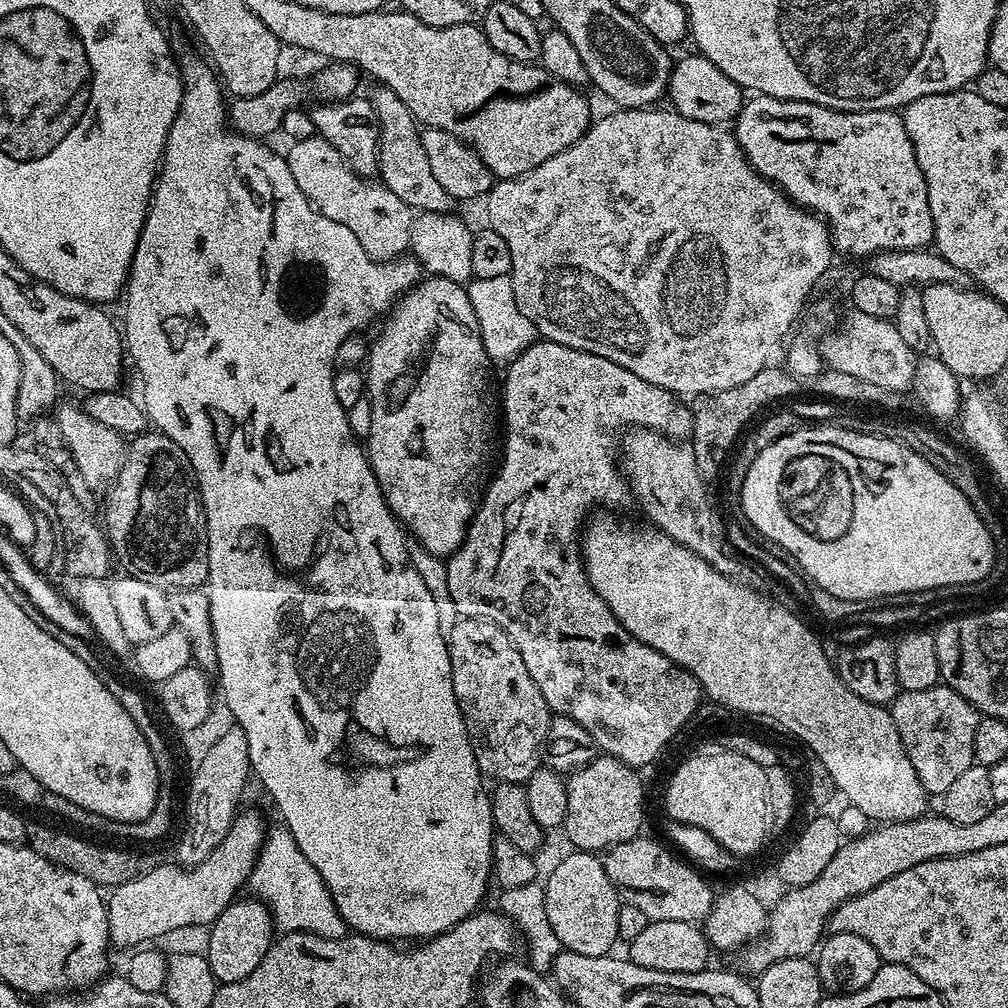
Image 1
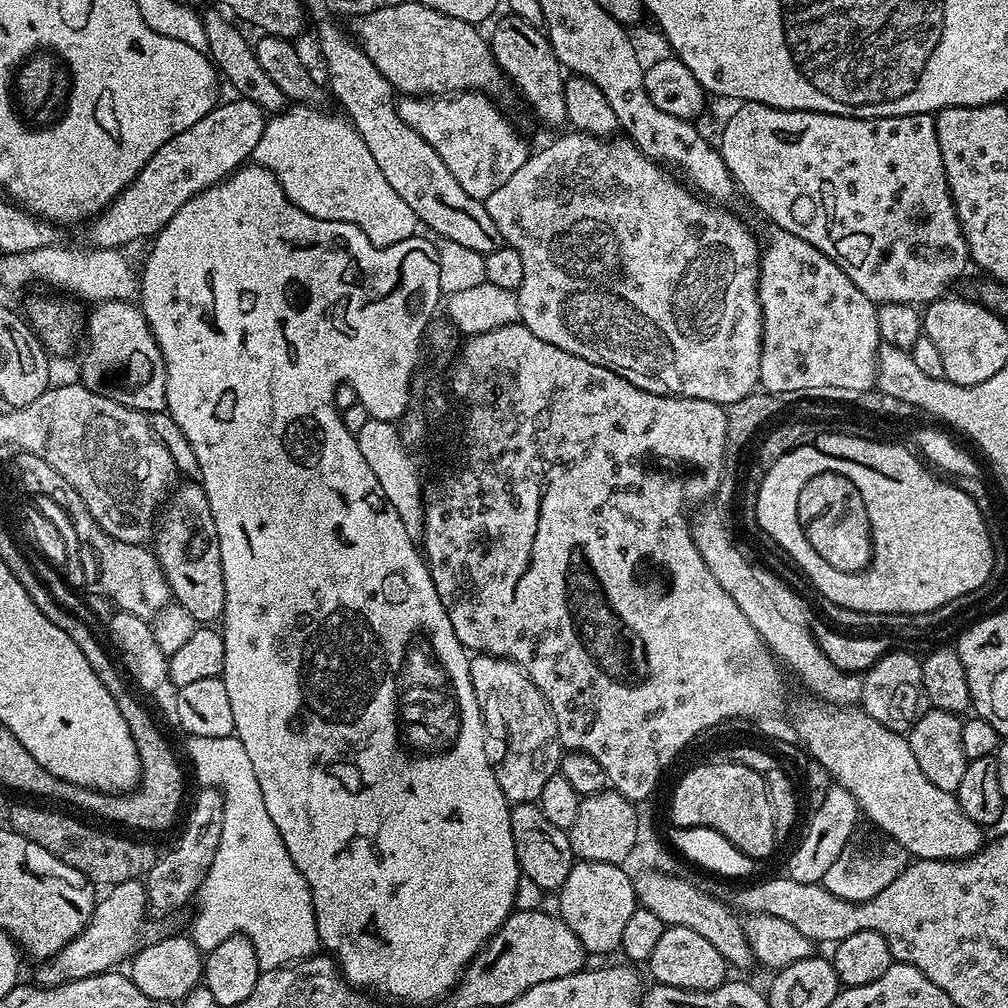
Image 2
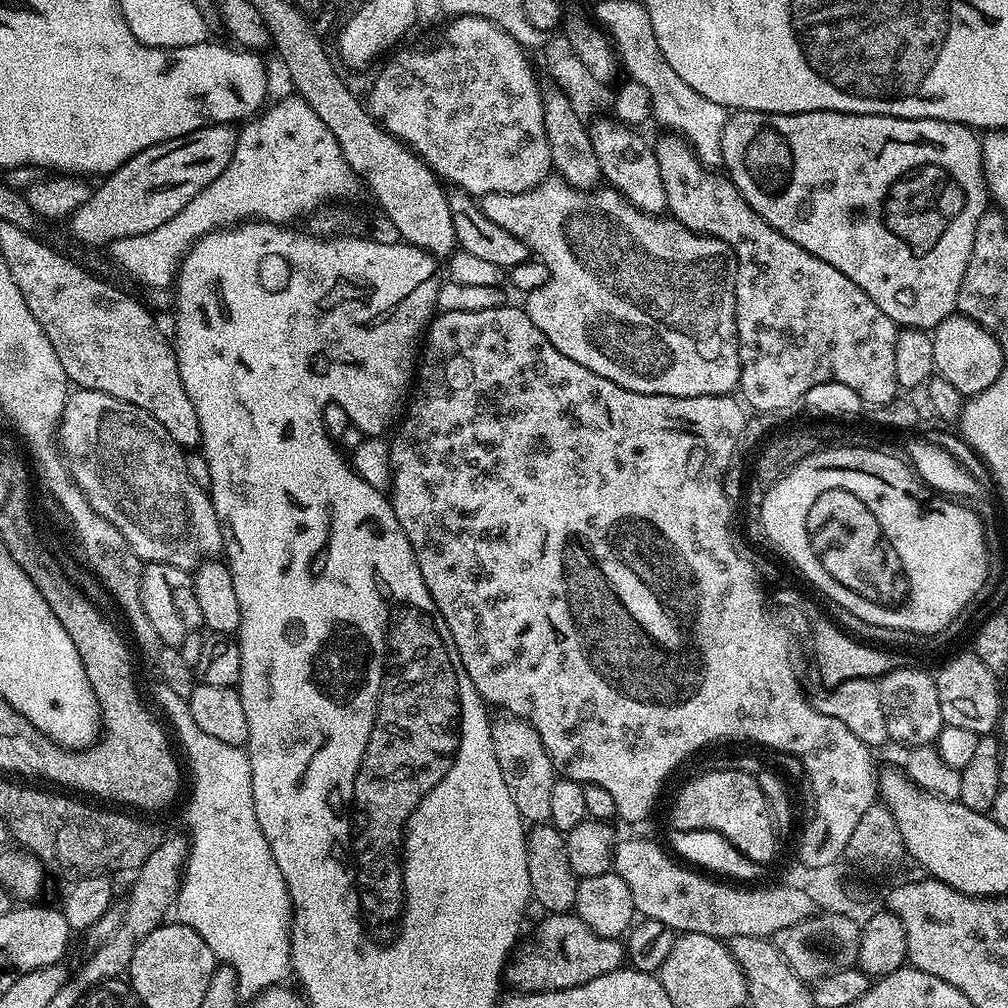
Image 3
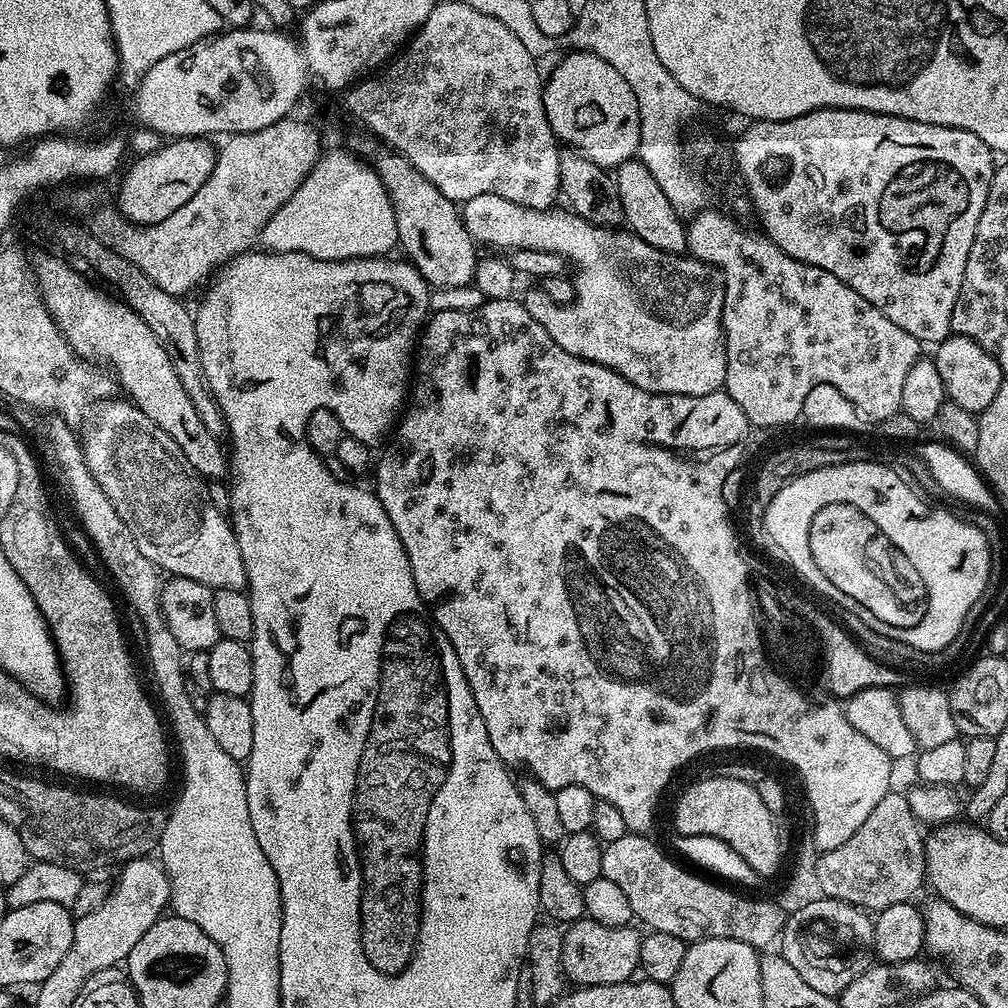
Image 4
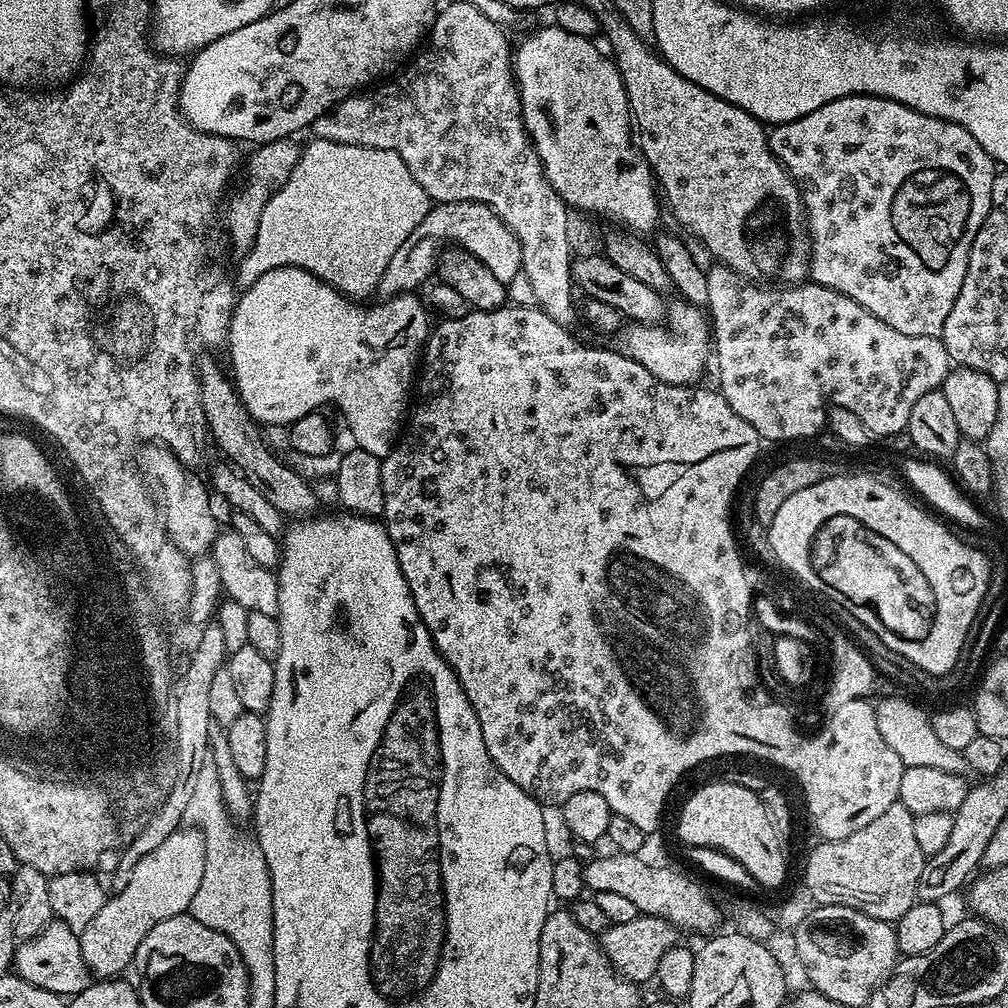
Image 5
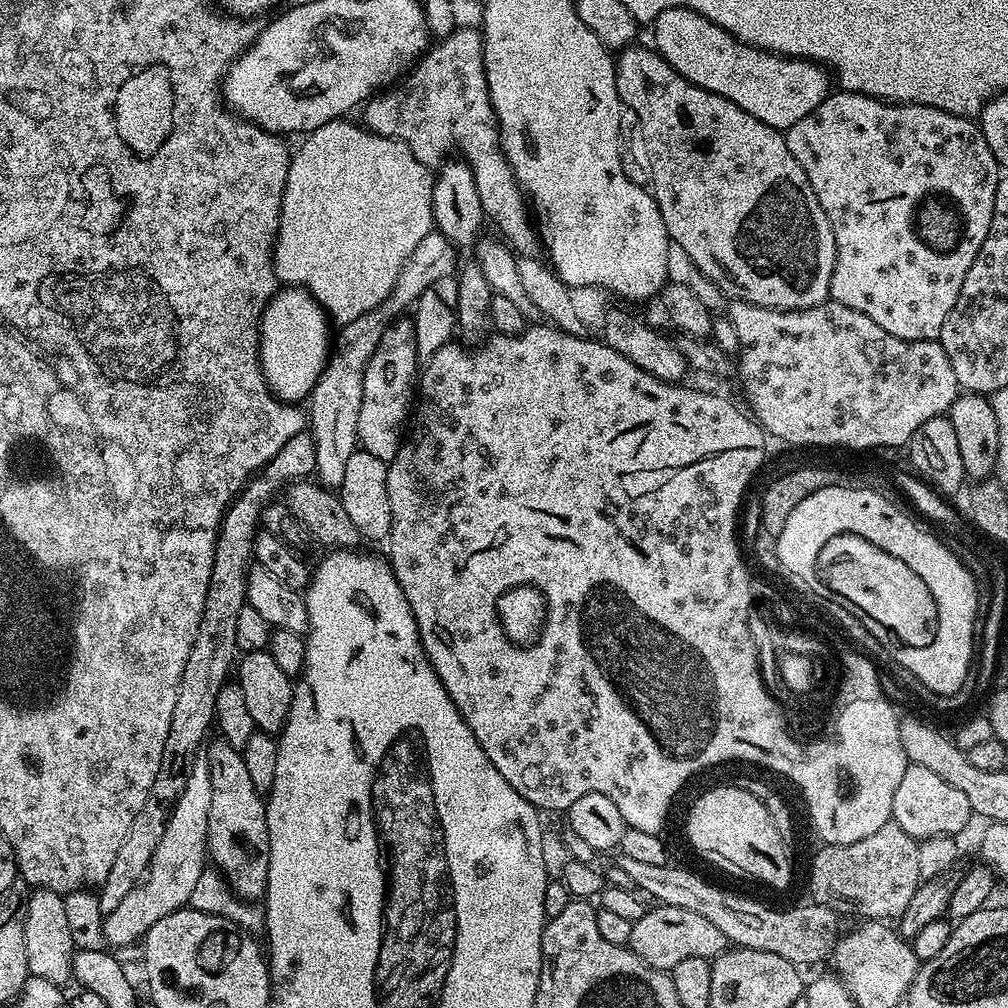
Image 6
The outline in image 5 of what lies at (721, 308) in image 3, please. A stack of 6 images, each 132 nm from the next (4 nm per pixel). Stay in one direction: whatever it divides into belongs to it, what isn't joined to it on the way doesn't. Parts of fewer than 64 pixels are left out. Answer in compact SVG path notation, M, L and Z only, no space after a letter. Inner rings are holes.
M474 200L445 204L436 202L429 207L426 218L422 218L414 234L410 234L410 238L406 238L406 242L398 246L394 258L390 258L386 270L382 270L382 278L378 282L376 292L384 298L415 293L419 284L429 283L428 275L431 272L433 275L441 249L455 244L474 254L474 258L478 258L478 262L482 262L486 270L494 274L494 278L507 282L514 278L514 274L522 271L522 250L518 238L512 228L500 220L490 206ZM677 299L677 304L667 305L666 328L662 332L648 332L648 367L650 374L667 384L695 385L696 380L710 364L710 320L703 307L696 307L687 300Z

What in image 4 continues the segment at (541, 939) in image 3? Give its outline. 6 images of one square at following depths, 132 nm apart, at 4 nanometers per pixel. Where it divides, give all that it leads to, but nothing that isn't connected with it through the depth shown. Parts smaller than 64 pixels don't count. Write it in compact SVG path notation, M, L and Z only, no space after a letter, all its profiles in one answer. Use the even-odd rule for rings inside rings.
M587 918L575 920L567 925L562 942L562 966L564 975L576 986L610 986L611 984L626 984L637 975L640 966L641 933L635 932L635 927L611 928Z

